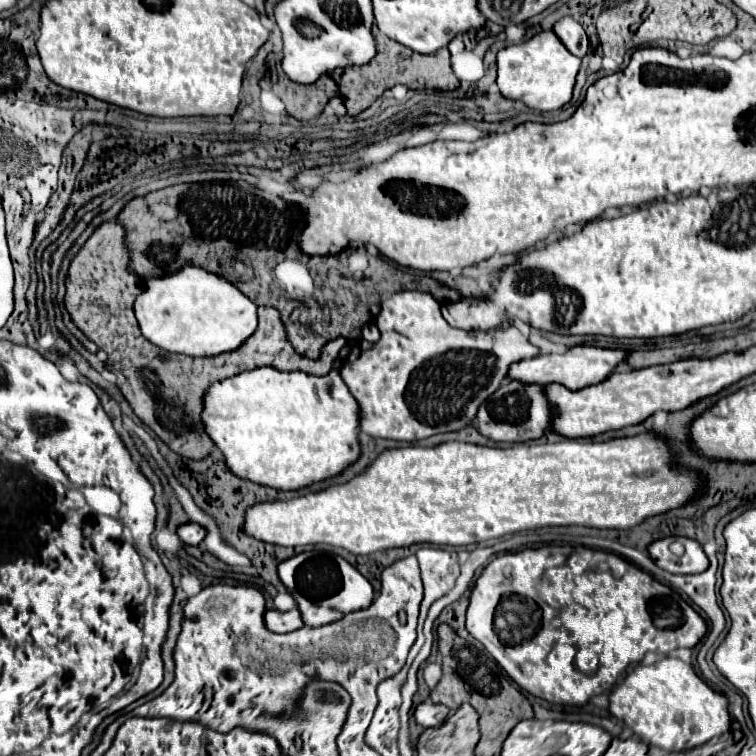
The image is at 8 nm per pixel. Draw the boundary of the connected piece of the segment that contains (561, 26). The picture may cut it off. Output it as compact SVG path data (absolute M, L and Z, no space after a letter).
M562 17L554 25L554 33L560 37L560 41L568 47L568 51L576 57L584 57L588 51L588 37L584 27L574 17Z

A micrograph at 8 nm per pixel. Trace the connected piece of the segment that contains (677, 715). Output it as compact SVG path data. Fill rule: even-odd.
M664 657L652 665L638 665L632 673L628 673L624 681L618 683L610 693L610 713L626 727L630 727L642 741L658 745L664 751L694 749L696 745L702 745L704 741L710 741L712 737L718 737L720 733L726 733L730 729L728 699L722 693L710 689L694 673L692 665L672 657Z

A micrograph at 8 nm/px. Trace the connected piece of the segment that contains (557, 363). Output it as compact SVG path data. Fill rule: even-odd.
M578 345L568 349L566 353L550 353L550 355L536 355L532 359L522 359L518 363L512 363L508 369L508 377L520 383L538 383L538 385L548 385L548 383L562 383L568 389L580 389L588 387L592 383L600 383L604 377L610 375L610 371L624 361L626 351L622 349L602 349L594 345Z

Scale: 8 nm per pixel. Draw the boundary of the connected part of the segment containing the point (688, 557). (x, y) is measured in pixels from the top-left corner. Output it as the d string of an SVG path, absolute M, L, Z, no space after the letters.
M662 537L646 547L650 559L668 573L690 575L702 573L708 567L708 559L702 545L688 537Z

